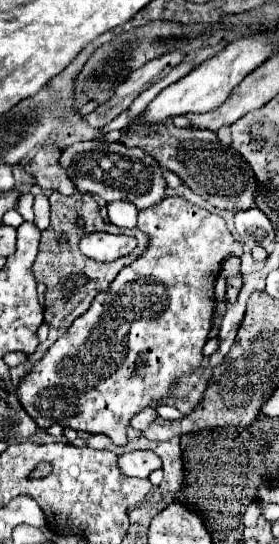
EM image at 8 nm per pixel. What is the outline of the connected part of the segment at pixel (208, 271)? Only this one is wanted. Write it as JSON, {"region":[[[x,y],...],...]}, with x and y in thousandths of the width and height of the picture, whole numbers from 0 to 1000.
{"region":[[[613,358],[613,362],[591,362],[584,369],[570,369],[556,381],[527,381],[527,384],[505,384],[498,388],[498,410],[491,417],[505,425],[520,425],[534,432],[534,450],[527,450],[527,461],[484,476],[462,491],[434,494],[434,502],[412,509],[412,517],[384,528],[384,535],[362,535],[326,564],[262,590],[262,597],[233,608],[233,616],[219,616],[176,642],[168,649],[111,675],[111,682],[75,693],[68,708],[61,708],[61,730],[68,730],[68,741],[82,744],[82,752],[97,756],[97,763],[140,781],[140,785],[183,785],[197,778],[226,781],[226,785],[254,785],[269,792],[305,792],[305,796],[369,796],[384,803],[405,807],[412,818],[448,818],[455,814],[455,803],[448,803],[448,789],[462,785],[462,770],[498,759],[505,752],[520,748],[541,748],[541,744],[563,744],[599,722],[606,715],[620,711],[620,700],[627,693],[642,689],[663,689],[663,686],[685,686],[713,675],[713,667],[728,664],[728,634],[742,627],[742,616],[749,616],[749,605],[756,605],[756,590],[763,590],[763,564],[771,564],[771,542],[763,542],[763,524],[771,524],[771,513],[785,509],[785,494],[792,494],[792,480],[799,472],[814,469],[849,469],[864,472],[871,469],[871,458],[864,458],[864,447],[835,439],[835,432],[821,428],[806,406],[785,399],[785,395],[763,395],[706,377],[685,377],[677,369],[663,369],[656,362],[642,358]]]}

